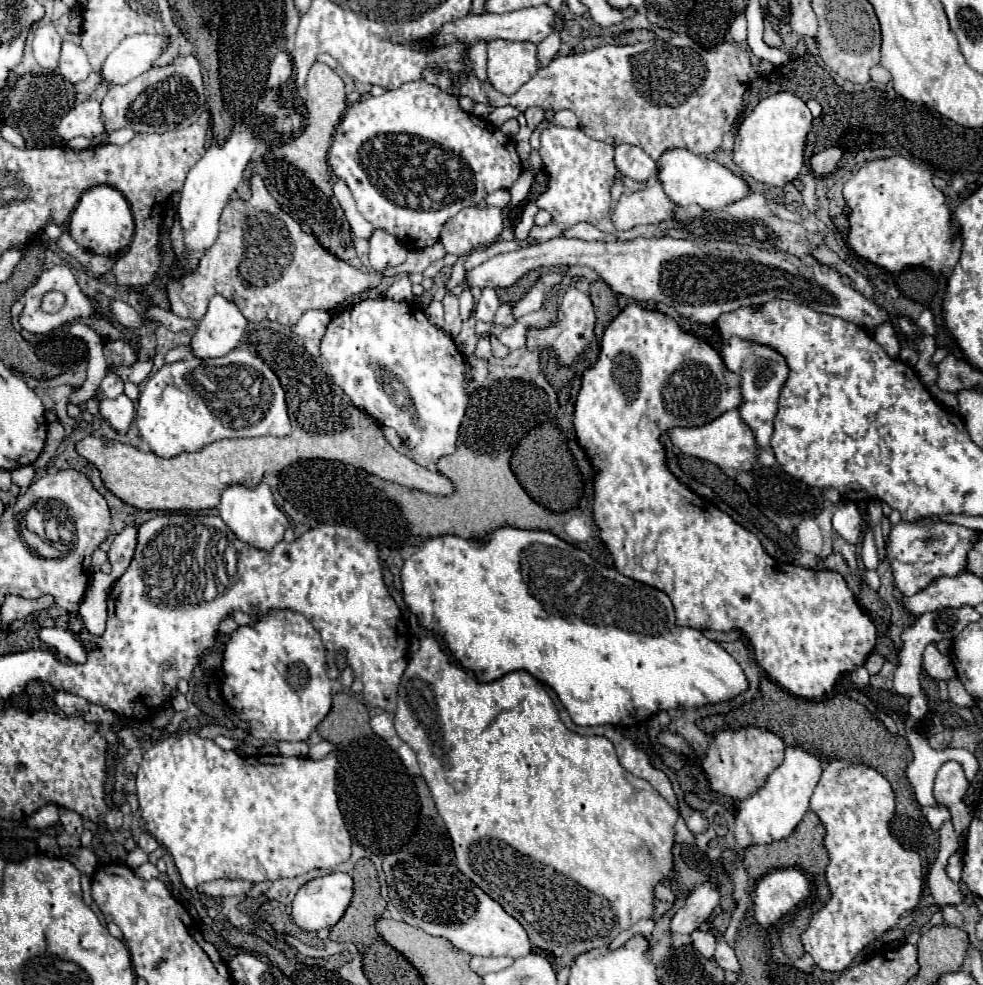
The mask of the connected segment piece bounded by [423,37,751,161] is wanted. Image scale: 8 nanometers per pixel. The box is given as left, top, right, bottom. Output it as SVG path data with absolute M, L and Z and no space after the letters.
M675 37L671 41L639 41L635 45L601 45L593 51L577 53L577 55L561 55L555 57L547 67L539 69L533 79L529 79L515 95L507 97L491 87L491 83L481 83L473 73L469 81L461 83L453 89L453 81L447 73L441 71L425 71L425 81L437 85L439 89L455 95L467 95L475 103L485 103L493 107L513 105L521 111L527 107L543 107L543 109L569 109L579 117L579 127L593 139L621 145L637 145L645 149L655 161L663 151L669 149L689 149L695 155L713 153L719 149L721 139L727 131L731 131L735 119L743 111L743 95L747 91L751 61L747 47L741 47L733 41L723 41L713 47L701 47L691 37Z

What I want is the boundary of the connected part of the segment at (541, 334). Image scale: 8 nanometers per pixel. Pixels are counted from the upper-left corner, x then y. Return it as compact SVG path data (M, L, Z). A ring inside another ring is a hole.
M569 287L563 295L563 303L559 309L559 321L551 329L531 329L527 335L527 347L529 349L551 347L555 355L559 357L559 363L569 365L575 361L577 355L581 355L587 349L589 341L593 339L593 329L595 329L595 311L593 311L589 295Z

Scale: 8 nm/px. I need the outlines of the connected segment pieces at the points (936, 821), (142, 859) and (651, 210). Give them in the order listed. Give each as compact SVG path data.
M937 803L937 805L925 809L925 817L927 817L927 821L929 821L929 825L931 825L933 829L939 829L943 821L951 819L951 813L949 813L949 809L947 809L945 805L939 805L939 803Z
M137 845L133 851L129 851L127 853L127 865L131 867L131 869L137 869L139 865L143 865L143 863L147 863L149 861L149 857L147 857L147 853Z
M659 181L635 193L623 193L615 211L613 225L617 231L627 231L645 223L661 223L675 217L677 205L667 199Z

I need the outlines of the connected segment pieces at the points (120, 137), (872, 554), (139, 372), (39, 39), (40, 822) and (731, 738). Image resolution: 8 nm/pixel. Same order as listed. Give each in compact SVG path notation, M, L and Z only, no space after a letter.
M119 129L119 131L115 131L115 133L109 135L109 143L113 143L113 145L123 145L123 143L131 141L133 135L135 135L135 133L133 133L131 129Z
M867 529L865 539L863 539L863 549L861 549L861 559L865 563L867 569L877 569L879 559L877 559L877 551L875 551L875 543L873 543L873 533Z
M143 361L141 365L135 365L135 363L133 363L133 365L129 365L129 367L119 367L117 373L119 373L119 377L121 377L123 381L131 381L131 383L139 385L139 383L149 375L151 367L153 367L153 361Z
M43 25L35 31L33 39L33 53L37 63L43 69L55 71L59 63L59 51L61 51L61 37L53 25Z
M47 803L43 805L39 811L35 811L29 819L27 819L27 825L31 829L43 829L43 827L51 827L59 821L59 813L57 813L57 805L53 803Z
M745 727L735 731L721 731L715 735L707 749L707 757L701 759L701 767L711 781L711 789L731 799L751 797L767 779L767 775L783 763L785 743L771 731L757 727Z

